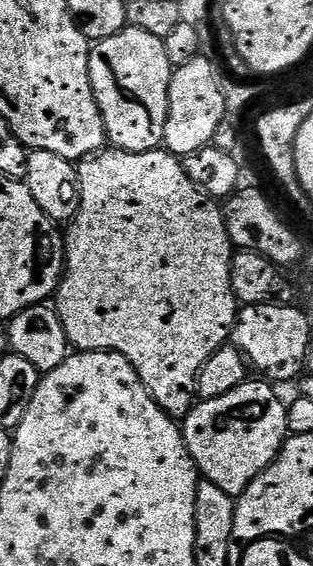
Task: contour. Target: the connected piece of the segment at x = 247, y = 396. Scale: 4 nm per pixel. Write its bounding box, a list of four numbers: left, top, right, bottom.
[181,381,288,495]

